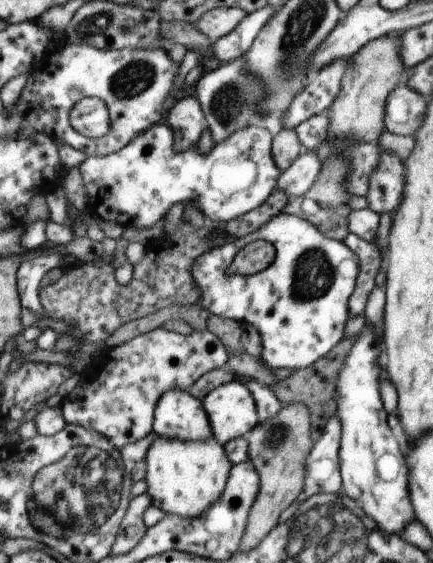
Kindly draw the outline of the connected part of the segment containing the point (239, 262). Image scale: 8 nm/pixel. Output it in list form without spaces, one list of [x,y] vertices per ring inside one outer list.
[[[256,240],[250,242],[235,254],[231,264],[227,266],[227,276],[251,276],[265,270],[274,259],[274,248],[268,242]]]

